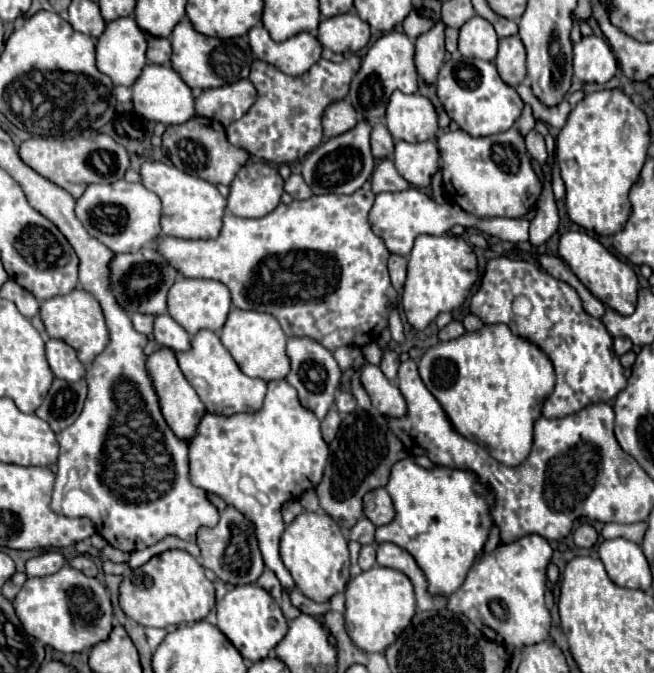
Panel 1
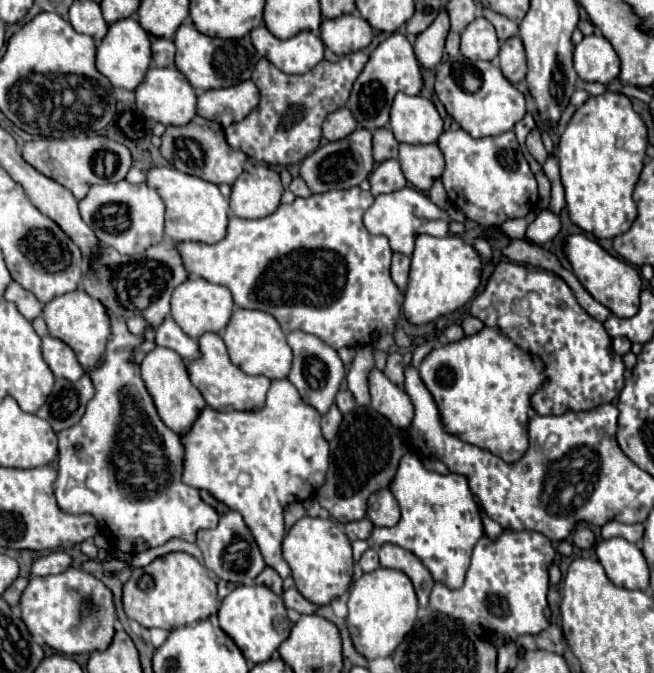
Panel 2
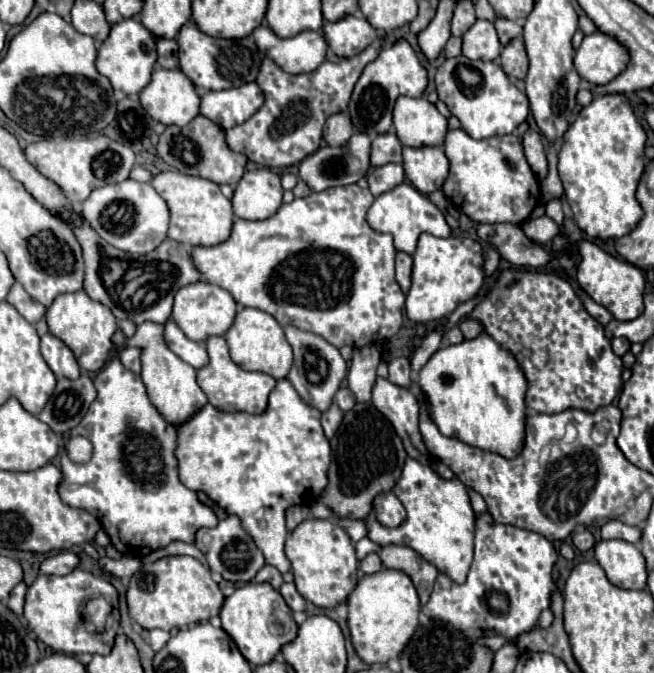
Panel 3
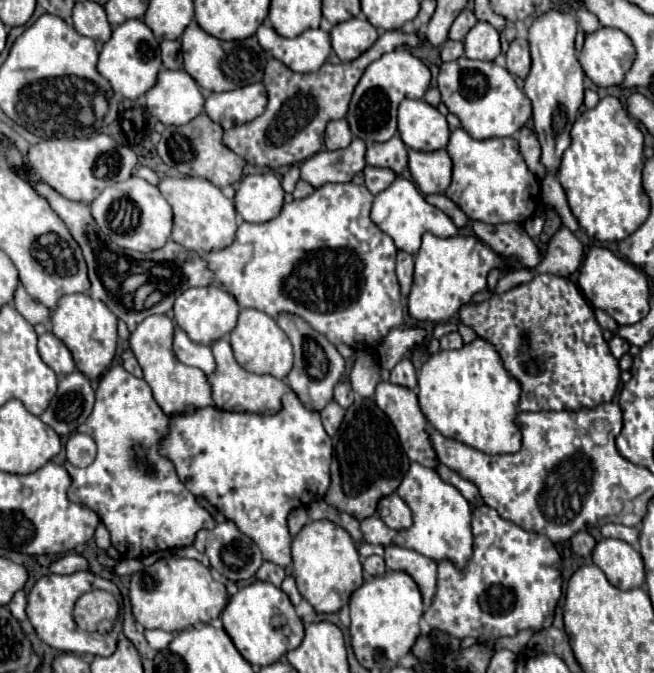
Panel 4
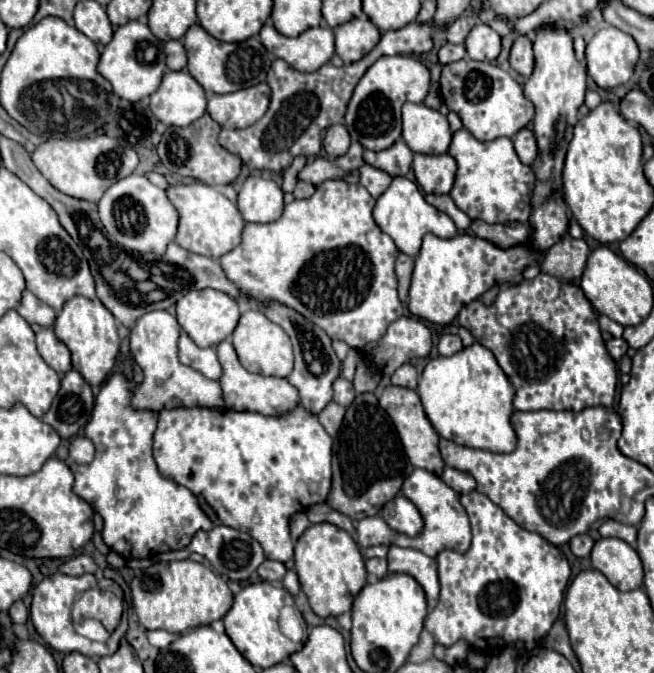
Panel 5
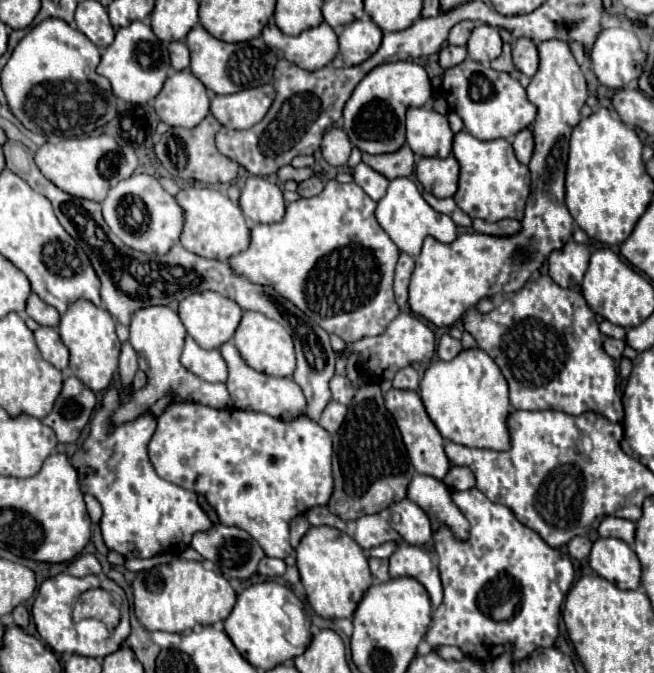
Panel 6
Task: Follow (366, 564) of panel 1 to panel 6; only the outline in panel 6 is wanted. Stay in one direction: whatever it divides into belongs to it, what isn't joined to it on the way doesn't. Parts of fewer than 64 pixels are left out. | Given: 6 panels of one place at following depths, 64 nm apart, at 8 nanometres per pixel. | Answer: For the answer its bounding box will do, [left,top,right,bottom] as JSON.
[370,558,390,582]

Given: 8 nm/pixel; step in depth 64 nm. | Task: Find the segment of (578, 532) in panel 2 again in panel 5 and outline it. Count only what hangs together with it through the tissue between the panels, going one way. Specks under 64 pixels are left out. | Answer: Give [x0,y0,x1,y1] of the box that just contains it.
[570,534,594,556]

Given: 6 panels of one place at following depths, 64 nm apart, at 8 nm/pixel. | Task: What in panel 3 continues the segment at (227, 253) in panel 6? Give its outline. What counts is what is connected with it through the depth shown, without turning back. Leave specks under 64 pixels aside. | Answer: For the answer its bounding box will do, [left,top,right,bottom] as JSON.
[150,172,234,246]

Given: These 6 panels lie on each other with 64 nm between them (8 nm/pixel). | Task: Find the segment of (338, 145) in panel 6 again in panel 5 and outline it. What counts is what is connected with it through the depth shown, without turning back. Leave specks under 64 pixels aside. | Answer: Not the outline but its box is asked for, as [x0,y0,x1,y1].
[324,124,350,158]

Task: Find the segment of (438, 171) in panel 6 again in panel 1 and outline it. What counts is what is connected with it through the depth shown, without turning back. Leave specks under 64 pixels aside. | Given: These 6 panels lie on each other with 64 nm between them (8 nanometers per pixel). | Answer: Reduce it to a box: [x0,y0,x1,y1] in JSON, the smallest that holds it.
[394,140,440,188]

